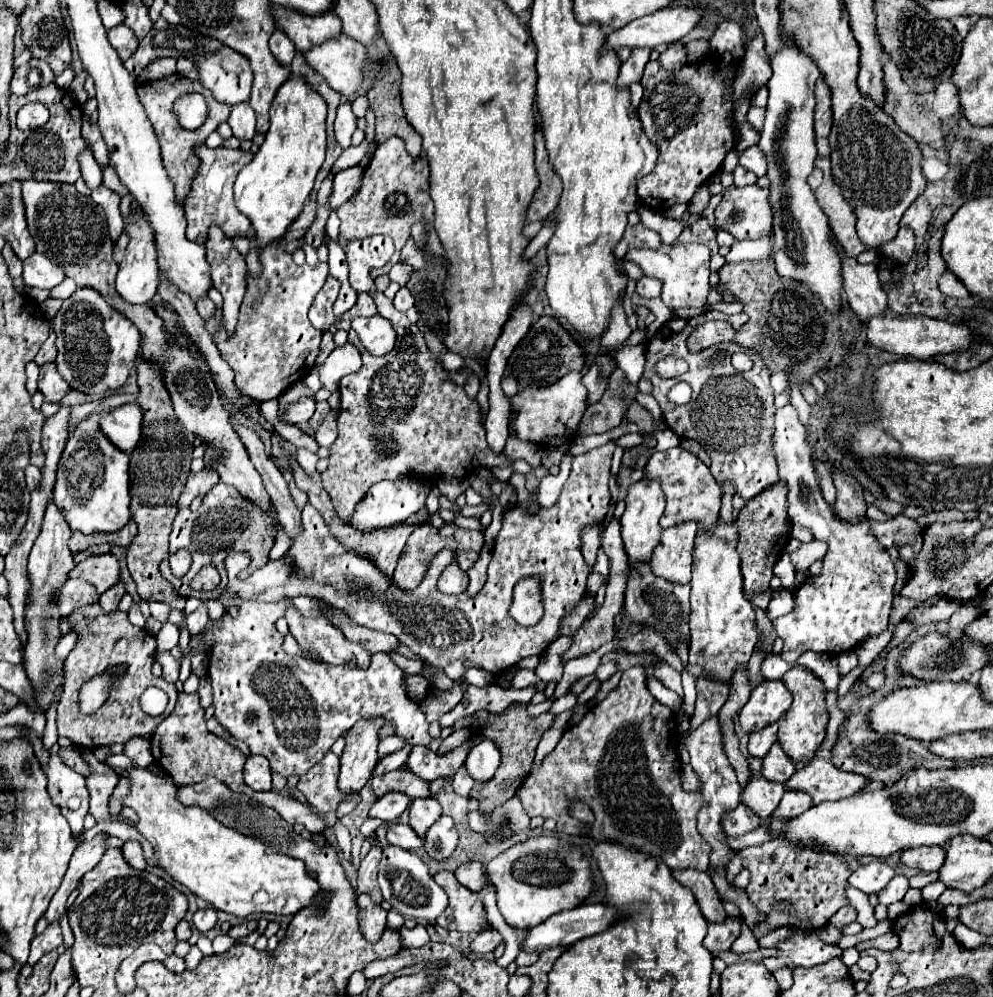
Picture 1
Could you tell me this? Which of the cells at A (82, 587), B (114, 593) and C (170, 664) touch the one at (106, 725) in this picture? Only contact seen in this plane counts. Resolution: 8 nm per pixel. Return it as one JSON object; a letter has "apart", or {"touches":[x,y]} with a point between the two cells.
{"A":{"touches":[81,606]},"B":{"touches":[102,609]},"C":{"touches":[167,682]}}

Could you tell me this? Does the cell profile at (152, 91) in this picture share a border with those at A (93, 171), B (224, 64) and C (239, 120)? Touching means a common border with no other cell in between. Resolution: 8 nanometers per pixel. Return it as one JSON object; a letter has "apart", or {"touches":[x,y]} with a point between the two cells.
{"A":"apart","B":{"touches":[212,94]},"C":{"touches":[229,114]}}

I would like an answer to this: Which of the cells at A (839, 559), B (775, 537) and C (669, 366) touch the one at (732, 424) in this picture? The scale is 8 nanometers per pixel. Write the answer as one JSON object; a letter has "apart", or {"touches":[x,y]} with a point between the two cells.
{"A":{"touches":[775,454]},"B":{"touches":[763,490]},"C":{"touches":[674,377]}}

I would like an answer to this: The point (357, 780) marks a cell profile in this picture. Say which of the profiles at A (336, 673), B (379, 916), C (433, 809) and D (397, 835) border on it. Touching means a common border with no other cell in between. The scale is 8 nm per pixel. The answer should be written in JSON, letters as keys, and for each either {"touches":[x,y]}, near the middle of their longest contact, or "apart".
{"A":{"touches":[366,720]},"B":"apart","C":"apart","D":"apart"}

